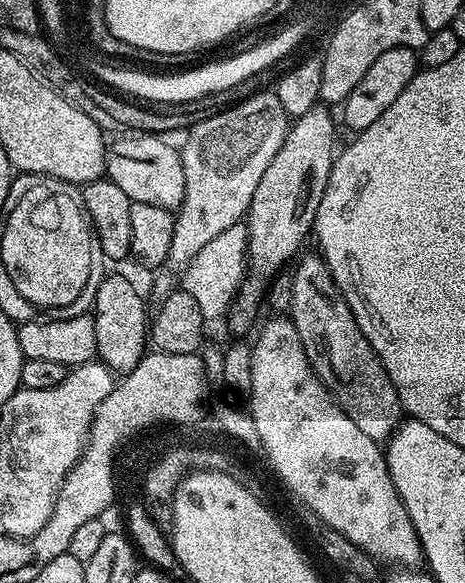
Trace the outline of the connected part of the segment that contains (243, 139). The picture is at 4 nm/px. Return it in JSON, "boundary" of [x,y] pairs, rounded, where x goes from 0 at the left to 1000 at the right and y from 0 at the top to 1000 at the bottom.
{"boundary":[[[572,154],[404,221],[396,235],[398,254],[387,256],[398,348],[378,358],[368,429],[359,429],[351,463],[335,468],[338,489],[329,501],[338,511],[353,511],[374,499],[376,477],[387,475],[411,443],[419,443],[454,408],[471,408],[480,395],[529,376],[548,319],[557,319],[557,305],[574,298],[583,271],[600,264],[600,250],[609,250],[617,237],[624,211],[626,202],[600,177],[594,156]]]}

